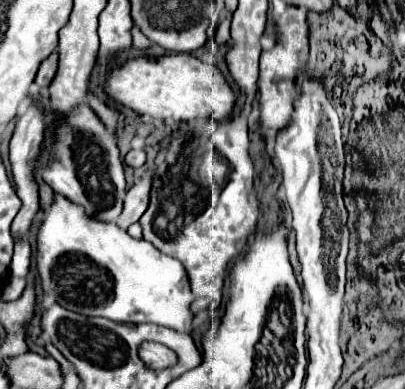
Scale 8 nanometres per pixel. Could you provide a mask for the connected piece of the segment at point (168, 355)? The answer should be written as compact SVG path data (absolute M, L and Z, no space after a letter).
M146 342L144 346L140 346L140 360L148 368L168 368L178 362L176 354L172 354L172 350L160 346L158 342Z

